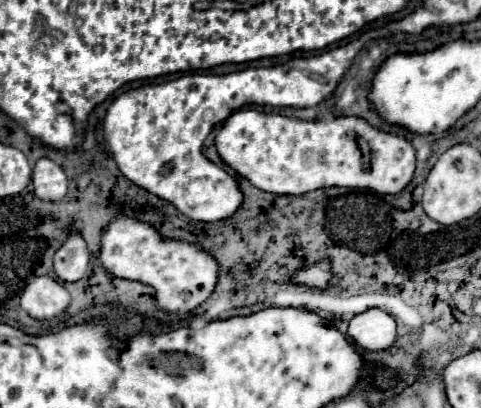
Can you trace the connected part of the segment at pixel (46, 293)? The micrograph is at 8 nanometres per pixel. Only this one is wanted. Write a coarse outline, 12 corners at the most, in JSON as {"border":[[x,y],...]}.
{"border":[[52,277],[32,279],[20,307],[34,319],[60,317],[68,291]]}

